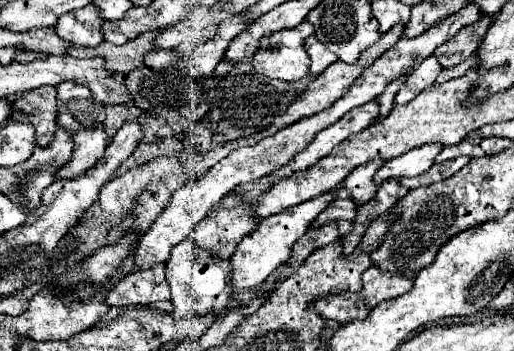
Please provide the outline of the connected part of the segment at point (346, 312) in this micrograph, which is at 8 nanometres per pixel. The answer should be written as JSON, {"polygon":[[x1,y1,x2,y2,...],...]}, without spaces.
{"polygon":[[372,265,370,269,366,269,362,273,362,291,358,291,358,293,340,293,340,295,332,295,332,297,326,297,322,301,316,301,314,311,318,311,318,315,324,317,324,319,332,319,332,321,338,321,338,323,350,323,354,319,366,319,368,313,378,303,394,299,394,297,400,297,410,289,412,289,412,277,382,273,378,267]]}

